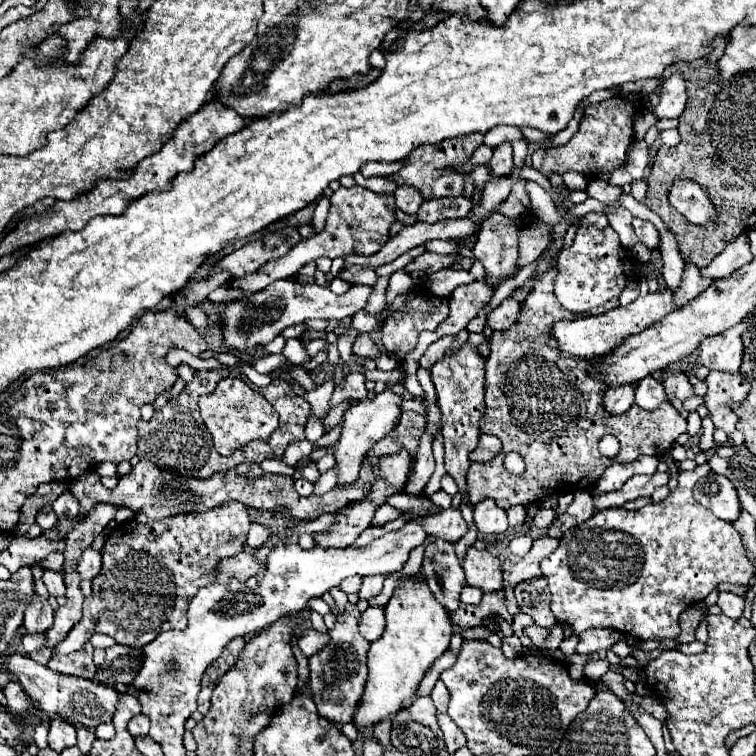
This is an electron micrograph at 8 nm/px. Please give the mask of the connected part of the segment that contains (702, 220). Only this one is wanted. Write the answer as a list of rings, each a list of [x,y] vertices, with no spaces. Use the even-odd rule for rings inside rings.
[[[678,180],[670,190],[670,204],[692,224],[706,226],[714,222],[714,206],[696,182]]]

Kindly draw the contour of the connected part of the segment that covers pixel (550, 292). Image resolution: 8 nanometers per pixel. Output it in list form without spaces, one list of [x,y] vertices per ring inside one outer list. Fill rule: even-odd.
[[[556,268],[548,270],[546,274],[538,276],[532,292],[522,302],[518,320],[508,330],[492,334],[492,352],[486,360],[486,388],[484,388],[484,404],[486,412],[480,422],[480,430],[484,434],[494,434],[502,442],[500,454],[486,462],[478,464],[474,462],[468,470],[468,496],[472,504],[478,504],[486,498],[492,498],[500,508],[508,510],[514,504],[534,504],[538,498],[546,496],[558,496],[564,492],[576,492],[592,488],[602,472],[612,466],[614,462],[628,464],[644,454],[656,454],[662,456],[670,450],[674,440],[686,432],[686,420],[670,406],[662,404],[662,410],[642,410],[640,406],[633,404],[632,408],[620,416],[612,416],[602,408],[602,382],[594,382],[594,378],[586,378],[586,372],[582,366],[586,366],[584,358],[562,358],[554,346],[550,346],[550,322],[558,320],[576,320],[578,314],[570,314],[560,302],[556,302],[554,296],[554,278]],[[604,434],[612,434],[620,442],[620,452],[616,458],[604,458],[598,450],[598,440]],[[508,452],[518,452],[526,462],[526,472],[522,476],[514,476],[504,468],[504,456]]]

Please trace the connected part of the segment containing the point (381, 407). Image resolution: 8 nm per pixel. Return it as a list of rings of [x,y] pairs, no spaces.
[[[398,384],[398,386],[390,386],[388,390],[380,392],[374,396],[374,400],[362,400],[358,402],[356,406],[350,406],[344,414],[344,430],[342,430],[342,436],[340,440],[336,442],[334,446],[334,458],[336,458],[336,470],[338,470],[338,486],[348,486],[352,482],[356,482],[358,478],[358,470],[360,470],[360,464],[366,456],[366,452],[380,440],[384,438],[390,430],[394,430],[396,426],[396,420],[400,418],[400,392],[404,392],[404,384]]]

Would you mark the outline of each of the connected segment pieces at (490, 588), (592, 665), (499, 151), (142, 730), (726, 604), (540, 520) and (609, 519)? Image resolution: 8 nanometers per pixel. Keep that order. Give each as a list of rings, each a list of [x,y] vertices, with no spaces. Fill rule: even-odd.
[[[470,548],[466,558],[464,558],[464,562],[462,562],[462,568],[464,568],[466,578],[470,582],[482,580],[486,576],[486,592],[484,594],[496,592],[498,586],[502,586],[502,564],[488,550]]]
[[[588,660],[588,662],[584,664],[584,676],[586,676],[588,680],[592,680],[592,682],[600,680],[600,676],[602,676],[604,672],[608,672],[608,670],[610,670],[608,660]]]
[[[504,142],[504,144],[494,148],[494,156],[488,162],[488,168],[490,168],[490,178],[492,180],[494,178],[506,178],[512,172],[510,168],[514,168],[514,164],[512,164],[512,146],[510,146],[510,142]]]
[[[138,714],[128,722],[128,732],[132,736],[148,736],[148,728],[150,728],[150,718],[144,714]]]
[[[720,592],[718,596],[718,606],[722,608],[722,612],[734,620],[738,620],[742,616],[744,610],[744,598],[732,594],[732,592]]]
[[[538,508],[536,516],[534,516],[534,526],[546,530],[546,528],[552,526],[554,518],[556,518],[556,512],[552,508]]]
[[[708,462],[696,466],[692,472],[680,472],[678,486],[670,496],[658,504],[648,504],[636,512],[626,508],[606,508],[586,522],[570,528],[560,538],[560,546],[540,562],[542,576],[548,580],[552,592],[552,612],[558,622],[568,622],[574,634],[588,628],[612,628],[636,640],[664,640],[680,634],[678,616],[694,602],[702,602],[718,584],[734,582],[748,584],[754,576],[754,566],[746,558],[740,534],[730,522],[716,518],[692,496],[692,488],[710,472]],[[598,530],[614,530],[618,534],[616,548],[598,548]]]

